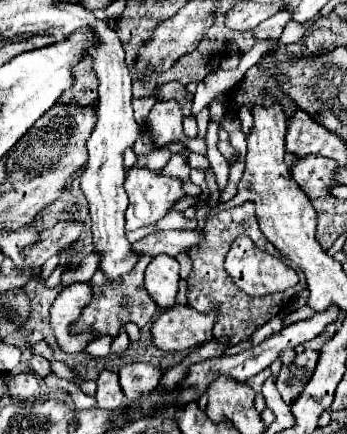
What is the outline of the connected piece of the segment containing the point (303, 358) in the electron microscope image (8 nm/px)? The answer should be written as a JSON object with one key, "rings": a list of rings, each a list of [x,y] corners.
{"rings":[[[305,350],[303,354],[297,354],[291,366],[283,366],[279,372],[279,380],[277,386],[281,390],[281,396],[287,404],[291,404],[291,400],[297,396],[299,390],[303,390],[304,385],[311,378],[315,364],[317,364],[319,352],[315,350]]]}

